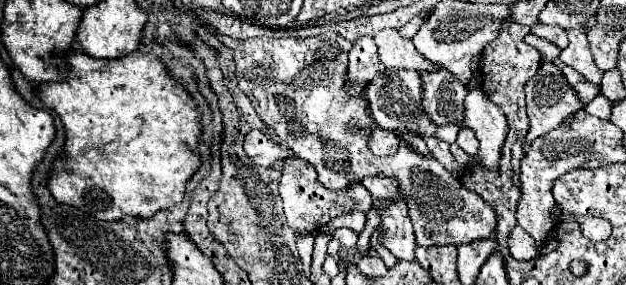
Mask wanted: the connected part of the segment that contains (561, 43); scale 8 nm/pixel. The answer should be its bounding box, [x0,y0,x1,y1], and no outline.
[531,24,567,50]

